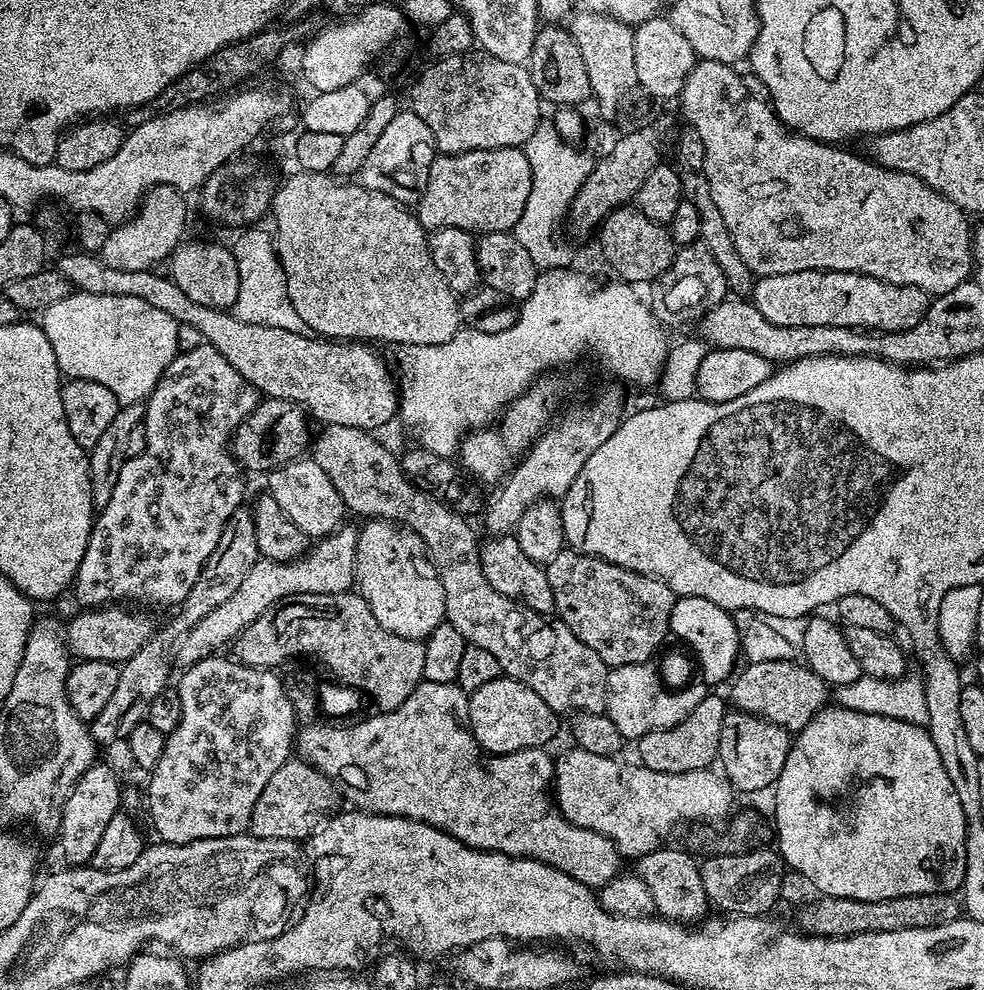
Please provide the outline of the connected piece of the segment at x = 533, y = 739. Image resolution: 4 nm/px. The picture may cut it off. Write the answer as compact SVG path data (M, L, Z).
M501 678L494 682L486 682L486 686L478 686L478 690L470 693L468 698L467 727L472 730L472 737L485 753L505 756L508 752L517 752L527 748L544 748L556 736L556 720L558 713L550 710L534 690L530 690L522 682Z

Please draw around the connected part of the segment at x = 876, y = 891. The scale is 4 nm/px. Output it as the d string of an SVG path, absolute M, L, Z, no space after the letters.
M825 706L816 712L802 731L795 733L792 749L788 752L786 758L786 766L782 766L782 774L776 779L774 785L774 793L776 792L776 828L774 824L774 840L778 845L780 857L784 859L785 865L789 869L792 868L800 876L805 876L820 896L833 896L834 898L858 898L862 902L878 902L886 898L902 898L906 894L938 894L939 892L955 893L957 889L963 885L964 875L966 874L966 818L962 814L962 802L958 802L958 794L954 794L954 785L951 784L950 778L946 778L946 770L942 766L942 757L938 755L938 750L934 746L934 742L930 738L927 727L919 724L911 724L910 722L902 722L894 718L884 718L878 714L862 714L858 710L850 710L839 706Z

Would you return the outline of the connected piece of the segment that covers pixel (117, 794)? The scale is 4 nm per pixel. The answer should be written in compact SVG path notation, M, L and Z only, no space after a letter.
M103 762L92 764L86 774L82 774L62 808L58 841L60 840L60 848L64 851L64 856L68 859L65 861L69 865L84 866L91 861L94 850L98 850L98 841L106 831L106 825L121 808L122 783L120 784L119 778L116 777L115 770Z

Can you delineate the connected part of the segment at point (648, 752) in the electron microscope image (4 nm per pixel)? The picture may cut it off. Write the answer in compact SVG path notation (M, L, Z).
M706 694L682 722L670 726L666 730L654 730L650 734L635 741L634 748L639 763L650 770L658 770L662 774L682 774L686 770L702 770L712 768L720 754L722 738L722 722L726 715L726 700L720 696Z

